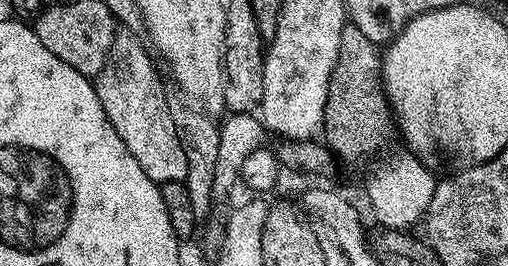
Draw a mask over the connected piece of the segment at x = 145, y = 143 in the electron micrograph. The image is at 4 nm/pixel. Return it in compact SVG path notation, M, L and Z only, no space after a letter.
M121 30L108 54L108 60L99 75L95 76L94 86L114 133L122 137L126 149L130 149L134 161L142 165L142 173L157 183L182 181L188 172L186 153L182 153L182 141L170 121L169 92L164 91L164 83L148 56L149 48L140 44L139 34Z

